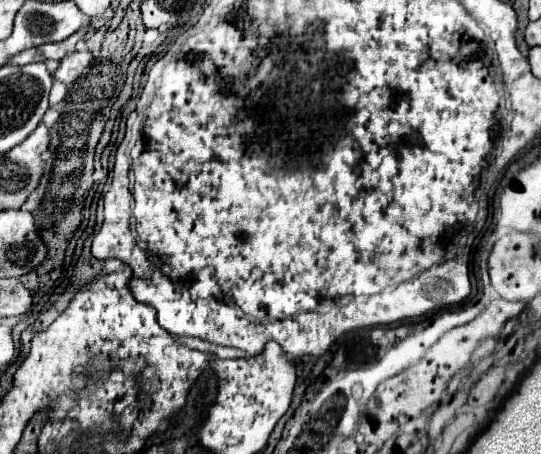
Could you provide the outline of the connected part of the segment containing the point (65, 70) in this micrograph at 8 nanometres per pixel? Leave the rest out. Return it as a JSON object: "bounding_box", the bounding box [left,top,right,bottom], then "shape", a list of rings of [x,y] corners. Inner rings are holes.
{"bounding_box":[55,51,93,83],"shape":[[[75,51],[75,53],[67,55],[61,61],[61,65],[59,65],[57,73],[55,73],[55,79],[59,79],[61,83],[73,83],[73,81],[77,81],[77,77],[91,63],[91,59],[93,59],[93,55],[89,51],[83,51],[83,53]]]}

